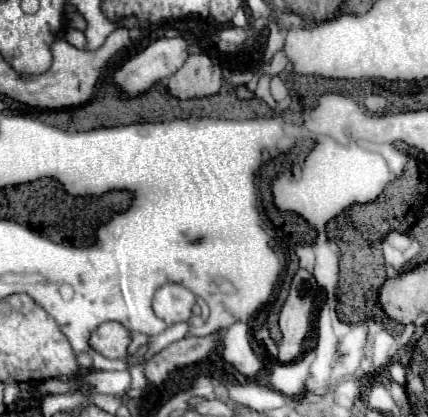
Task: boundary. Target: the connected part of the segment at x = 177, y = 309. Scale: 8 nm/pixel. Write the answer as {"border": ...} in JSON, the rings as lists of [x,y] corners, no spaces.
{"border":[[[164,284],[156,290],[152,308],[158,318],[162,318],[166,324],[186,322],[192,316],[192,306],[196,302],[196,296],[180,286],[180,284]]]}

